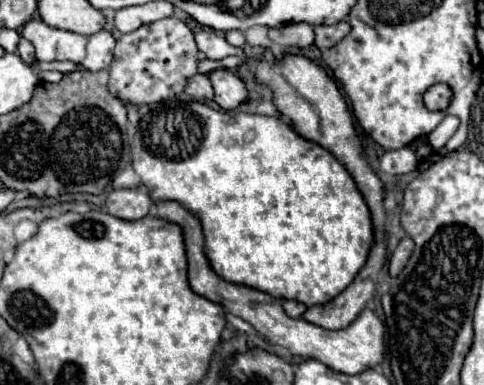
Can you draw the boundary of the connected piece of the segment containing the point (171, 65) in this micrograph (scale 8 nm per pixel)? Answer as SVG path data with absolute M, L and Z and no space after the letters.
M163 18L123 34L111 62L109 92L131 104L153 104L169 100L185 90L187 78L197 74L197 44L193 32L177 18Z

